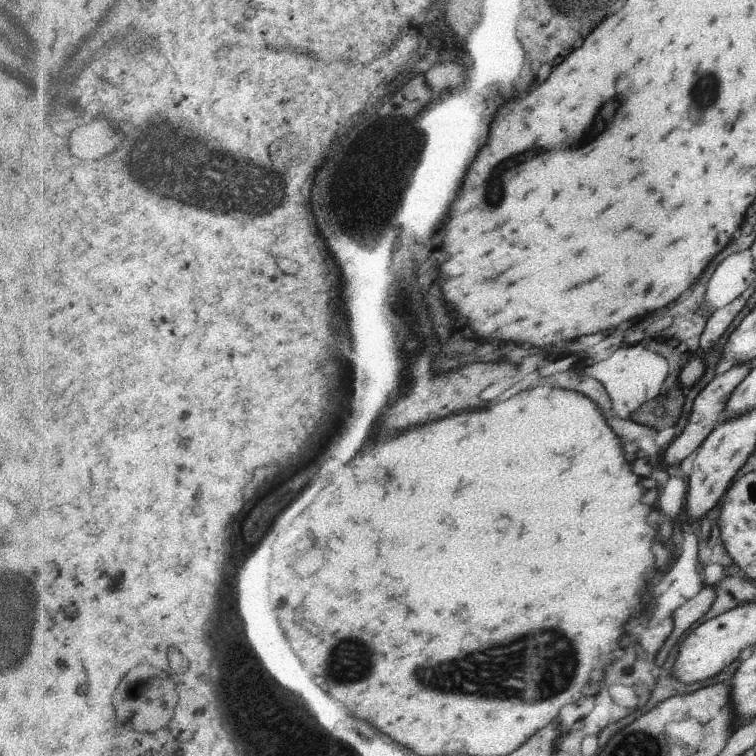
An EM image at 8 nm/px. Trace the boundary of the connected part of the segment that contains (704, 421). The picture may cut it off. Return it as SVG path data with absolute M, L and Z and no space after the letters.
M755 362L750 364L736 364L729 370L715 377L707 386L696 396L696 400L692 402L686 426L679 436L676 436L668 448L662 452L662 458L668 466L680 463L684 458L690 456L694 450L698 450L705 443L706 438L710 436L710 432L714 432L721 420L724 419L724 412L726 412L726 402L730 400L730 396L734 394L734 390L738 388L738 384L742 382L750 374L752 366Z

